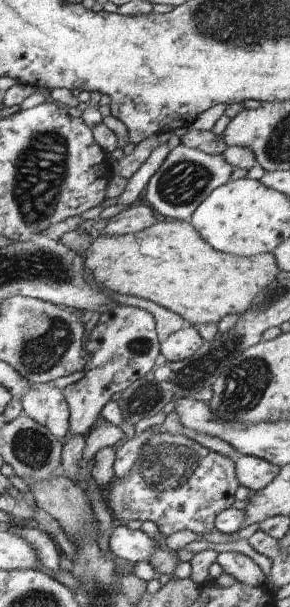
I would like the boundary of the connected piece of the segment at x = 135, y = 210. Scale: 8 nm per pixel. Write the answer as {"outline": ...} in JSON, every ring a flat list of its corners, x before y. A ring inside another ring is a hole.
{"outline":[[133,205,128,209,117,213,115,217,111,217,104,229,98,231,101,235,125,235,135,234,145,229,150,229,151,225,157,223,159,217,153,213,152,209,147,205]]}

